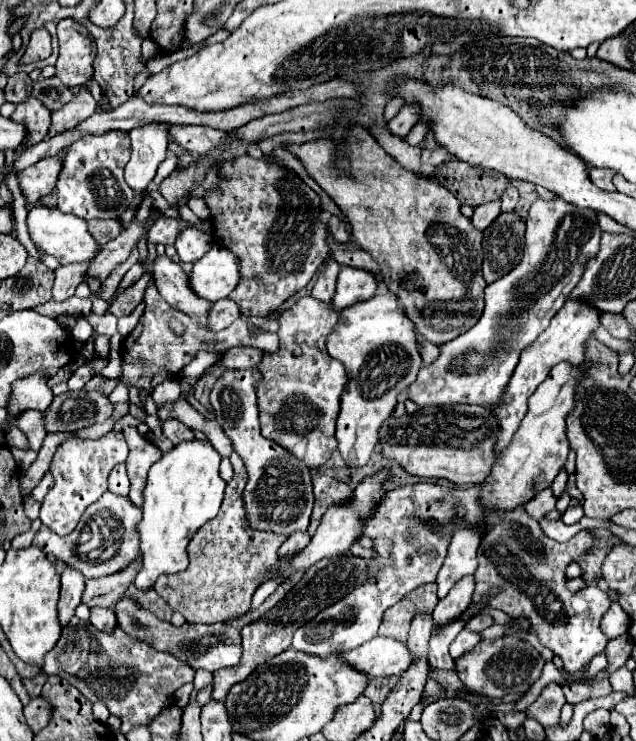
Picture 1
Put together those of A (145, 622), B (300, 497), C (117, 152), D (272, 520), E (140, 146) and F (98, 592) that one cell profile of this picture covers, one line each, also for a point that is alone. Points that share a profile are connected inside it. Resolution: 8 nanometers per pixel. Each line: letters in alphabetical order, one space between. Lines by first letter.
A
B D
C
E
F

